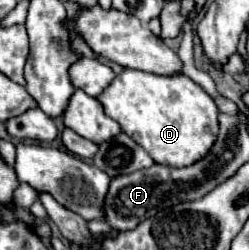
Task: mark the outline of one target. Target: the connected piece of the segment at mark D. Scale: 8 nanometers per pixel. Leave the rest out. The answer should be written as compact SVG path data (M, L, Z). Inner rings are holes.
M124 69L98 97L106 115L120 123L146 153L160 165L188 167L204 159L218 137L218 107L202 87L186 75L150 75L146 71Z

